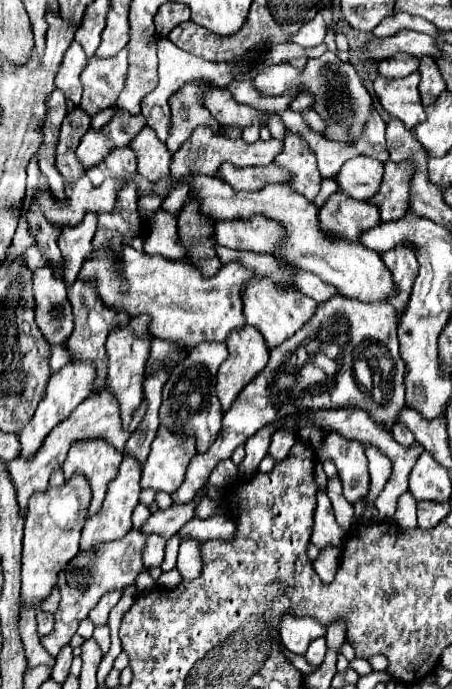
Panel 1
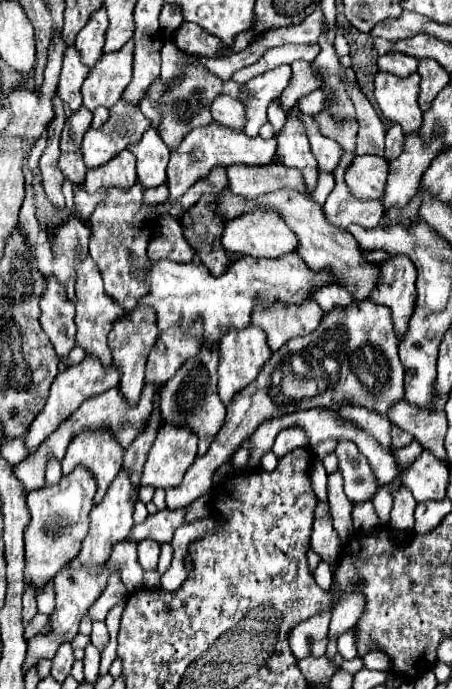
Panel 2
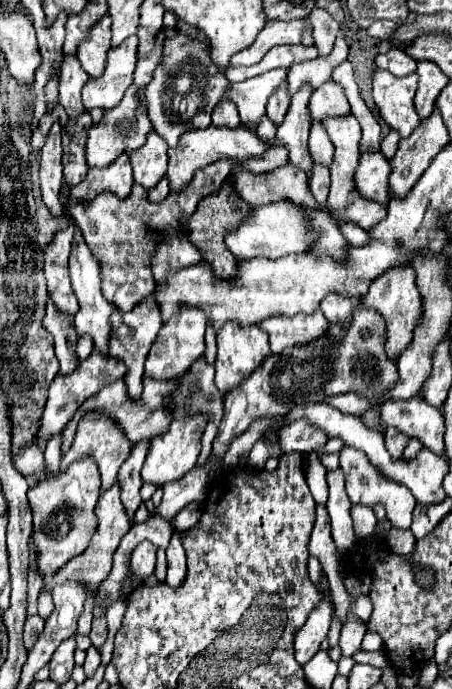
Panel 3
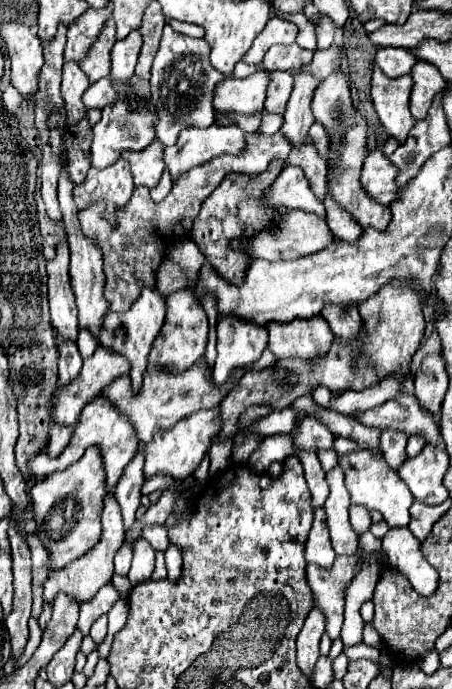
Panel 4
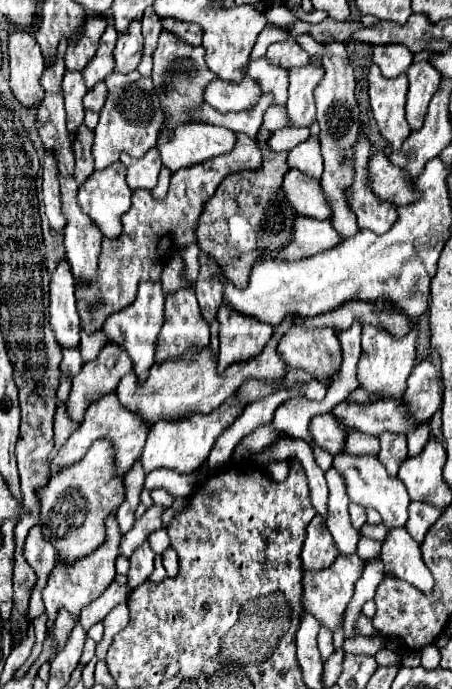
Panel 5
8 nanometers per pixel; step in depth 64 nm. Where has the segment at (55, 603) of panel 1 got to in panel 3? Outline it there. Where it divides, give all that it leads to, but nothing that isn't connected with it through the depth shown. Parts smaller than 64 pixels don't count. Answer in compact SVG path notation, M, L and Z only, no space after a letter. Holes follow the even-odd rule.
M45 588L40 593L38 598L38 615L42 618L47 619L48 616L54 611L54 603L52 595Z

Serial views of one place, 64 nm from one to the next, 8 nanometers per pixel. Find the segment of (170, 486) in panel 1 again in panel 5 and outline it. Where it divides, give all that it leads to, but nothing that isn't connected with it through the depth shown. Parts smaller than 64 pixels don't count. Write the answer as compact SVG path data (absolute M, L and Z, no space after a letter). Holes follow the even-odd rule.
M232 396L218 410L212 410L210 414L192 414L178 422L166 422L166 420L156 422L148 432L148 440L146 440L146 446L142 452L144 472L150 474L156 468L168 468L168 470L176 470L180 474L196 472L206 462L206 458L208 458L216 438L222 434L222 430L226 430L226 426L230 426L230 422L234 422L234 418L238 418L238 414L244 410L242 406L244 404Z

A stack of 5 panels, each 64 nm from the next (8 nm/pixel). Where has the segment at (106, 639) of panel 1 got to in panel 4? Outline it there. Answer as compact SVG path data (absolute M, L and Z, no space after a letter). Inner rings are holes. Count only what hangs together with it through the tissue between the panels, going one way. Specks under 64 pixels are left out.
M100 616L100 618L92 624L90 636L92 636L92 640L94 640L96 644L102 644L102 640L104 640L104 636L106 636L106 620L104 620L104 616Z

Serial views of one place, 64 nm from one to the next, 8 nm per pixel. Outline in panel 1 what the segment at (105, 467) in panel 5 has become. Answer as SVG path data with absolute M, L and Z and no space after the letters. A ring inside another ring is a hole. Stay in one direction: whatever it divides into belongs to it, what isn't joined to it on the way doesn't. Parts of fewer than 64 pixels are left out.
M74 474L62 488L48 488L44 494L32 494L24 522L24 554L22 554L22 606L36 608L46 600L58 582L58 572L76 554L80 532L90 506L92 490L82 474Z

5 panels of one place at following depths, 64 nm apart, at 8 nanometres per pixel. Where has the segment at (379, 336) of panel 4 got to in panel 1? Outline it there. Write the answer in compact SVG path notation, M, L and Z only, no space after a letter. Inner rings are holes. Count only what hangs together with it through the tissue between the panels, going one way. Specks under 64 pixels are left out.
M398 244L392 250L382 252L382 262L392 272L392 278L398 286L398 296L390 300L390 304L400 314L406 308L414 278L418 274L418 260L416 260L416 248L414 244Z

